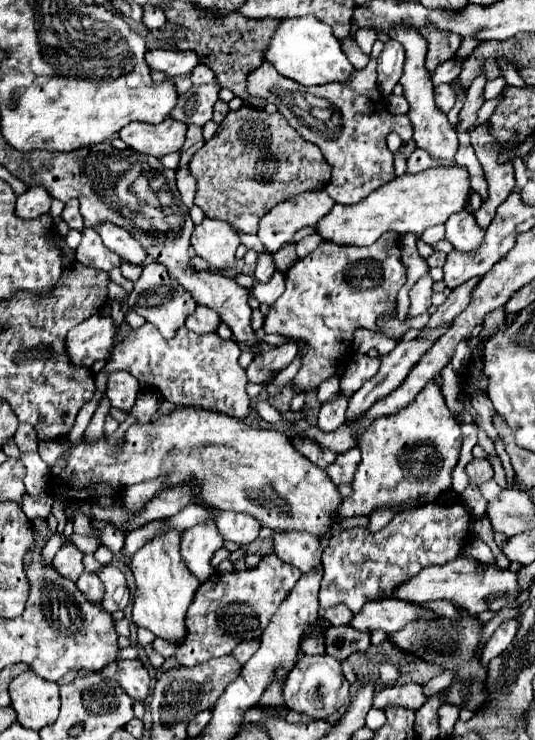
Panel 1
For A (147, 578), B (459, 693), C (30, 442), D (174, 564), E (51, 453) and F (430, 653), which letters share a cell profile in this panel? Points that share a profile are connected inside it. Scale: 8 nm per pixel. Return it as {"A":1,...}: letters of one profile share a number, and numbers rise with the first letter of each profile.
{"A":1,"B":2,"C":3,"D":1,"E":4,"F":2}

